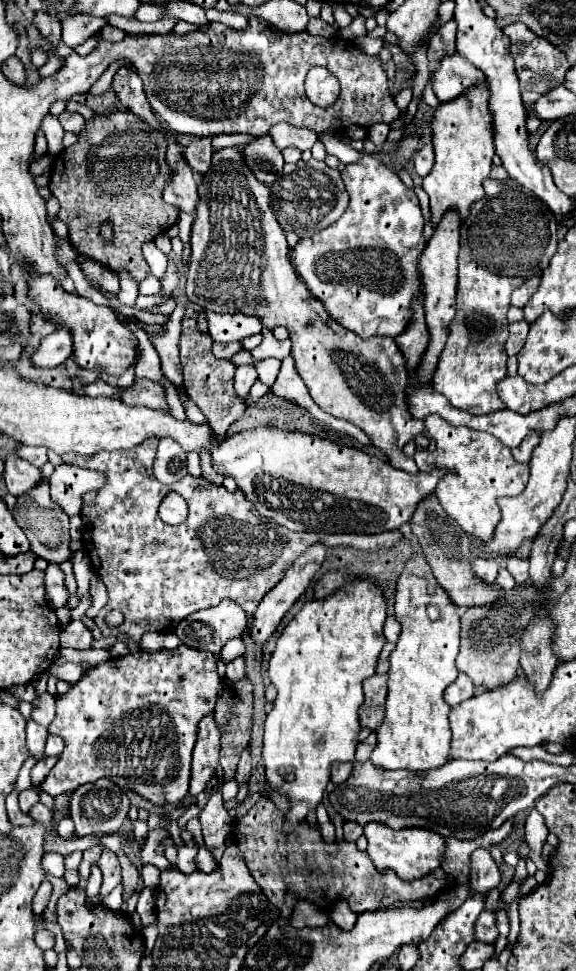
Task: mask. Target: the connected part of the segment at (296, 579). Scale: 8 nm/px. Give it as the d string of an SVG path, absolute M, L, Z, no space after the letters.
M322 542L318 544L312 544L310 548L306 548L306 552L302 552L302 558L296 558L296 562L286 570L284 578L274 586L274 590L270 590L270 594L266 594L266 598L260 602L256 614L254 614L254 622L250 626L250 634L252 634L252 640L256 644L264 644L272 634L274 630L278 628L280 620L284 618L284 614L290 610L290 606L304 594L304 590L308 588L308 584L312 582L312 578L316 576L316 572L320 570L322 562L324 562L324 556L326 556L326 546Z

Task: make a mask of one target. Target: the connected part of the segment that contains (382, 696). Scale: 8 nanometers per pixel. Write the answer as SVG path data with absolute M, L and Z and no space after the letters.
M374 674L363 681L365 700L362 704L362 710L360 710L362 726L376 730L384 722L387 681L387 674Z

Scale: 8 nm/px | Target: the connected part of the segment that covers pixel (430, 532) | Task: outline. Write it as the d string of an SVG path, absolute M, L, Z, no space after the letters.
M434 494L426 496L422 502L418 502L418 508L414 510L414 516L410 520L412 532L418 538L418 544L424 552L426 562L430 564L438 584L450 594L450 598L458 606L484 606L500 596L504 596L504 590L498 590L496 584L486 586L484 582L476 580L472 574L470 564L470 538L468 534L442 510L438 498Z

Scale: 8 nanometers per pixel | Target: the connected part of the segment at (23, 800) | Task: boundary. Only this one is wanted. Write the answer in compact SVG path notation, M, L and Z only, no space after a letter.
M40 788L22 790L20 792L20 808L22 808L22 812L28 812L38 800L40 800Z

